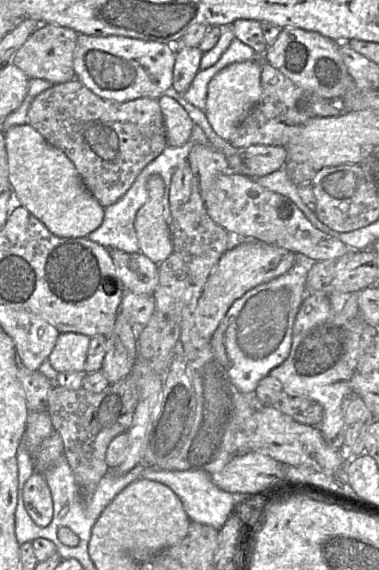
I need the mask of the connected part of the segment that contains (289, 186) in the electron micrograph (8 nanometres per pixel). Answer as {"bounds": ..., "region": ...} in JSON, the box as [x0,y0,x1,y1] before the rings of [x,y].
{"bounds":[253,168,338,237],"region":[[[284,168],[278,169],[270,174],[253,178],[262,187],[279,193],[289,198],[305,215],[308,221],[320,231],[337,237],[338,232],[330,229],[322,223],[314,211],[312,211],[301,199],[298,193],[298,184],[292,181]]]}

